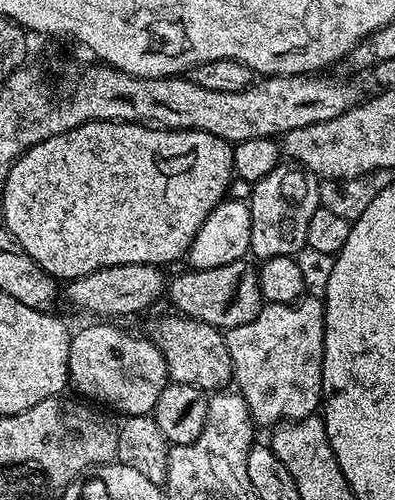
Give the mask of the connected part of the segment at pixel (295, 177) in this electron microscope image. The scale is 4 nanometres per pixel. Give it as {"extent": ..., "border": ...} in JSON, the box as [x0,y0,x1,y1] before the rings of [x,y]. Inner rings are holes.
{"extent":[249,162,321,262],"border":[[[281,162],[269,174],[254,181],[249,199],[251,209],[251,250],[250,255],[264,262],[278,256],[296,257],[307,247],[309,218],[321,207],[319,203],[318,176],[307,171],[298,162]]]}

